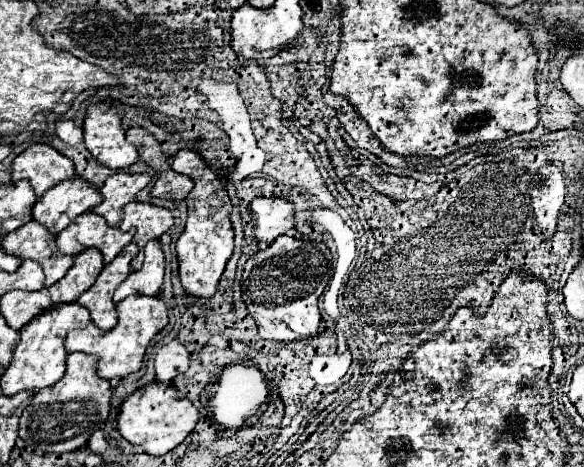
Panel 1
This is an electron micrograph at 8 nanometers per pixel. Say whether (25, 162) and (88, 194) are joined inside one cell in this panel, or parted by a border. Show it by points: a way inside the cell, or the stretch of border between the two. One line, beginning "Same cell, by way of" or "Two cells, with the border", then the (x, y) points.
Two cells, with the border (37, 198), (42, 197), (54, 185), (58, 185), (62, 181), (75, 179), (77, 176)

